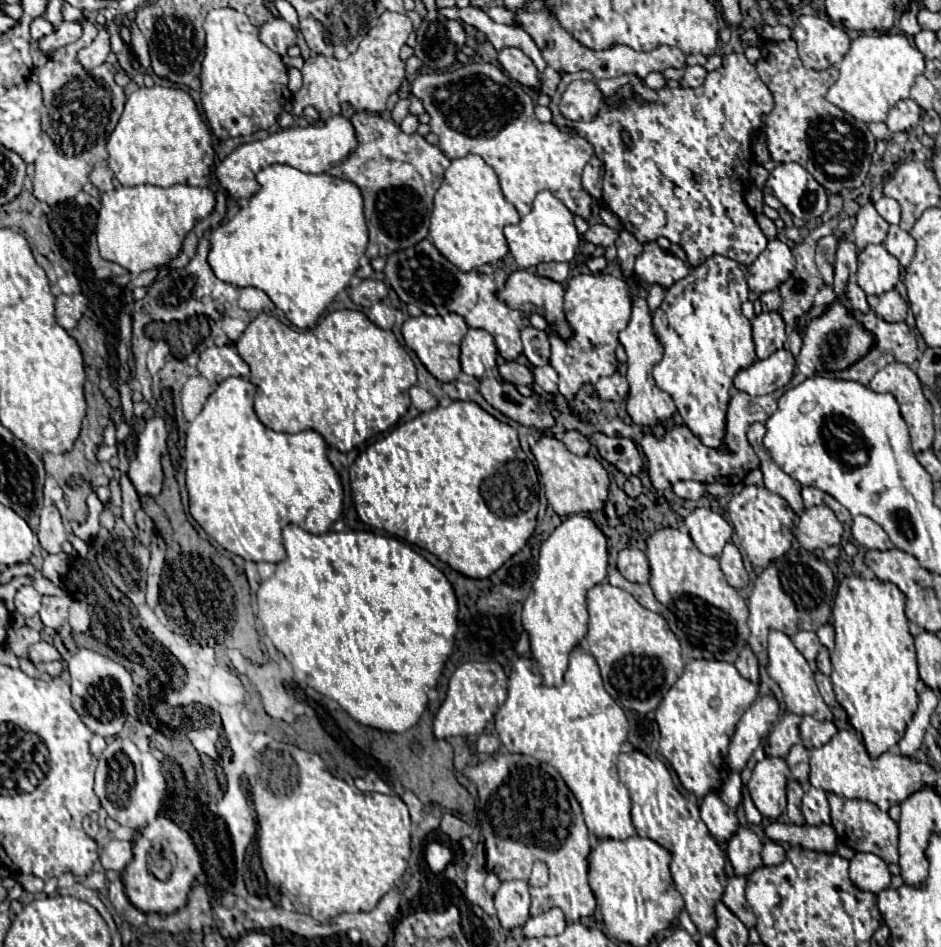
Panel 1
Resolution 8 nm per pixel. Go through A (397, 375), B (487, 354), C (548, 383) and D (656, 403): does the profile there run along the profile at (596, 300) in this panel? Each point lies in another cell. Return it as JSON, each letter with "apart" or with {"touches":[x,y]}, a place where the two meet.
{"A":"apart","B":"apart","C":{"touches":[557,374]},"D":{"touches":[629,319]}}

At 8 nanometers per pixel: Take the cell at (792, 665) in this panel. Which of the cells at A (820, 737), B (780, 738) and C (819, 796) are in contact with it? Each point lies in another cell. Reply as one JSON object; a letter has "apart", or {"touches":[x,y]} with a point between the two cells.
{"A":{"touches":[817,719]},"B":{"touches":[794,713]},"C":"apart"}

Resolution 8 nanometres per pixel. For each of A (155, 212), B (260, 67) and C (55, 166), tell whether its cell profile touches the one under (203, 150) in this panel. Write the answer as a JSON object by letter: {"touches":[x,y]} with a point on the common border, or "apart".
{"A":{"touches":[161,186]},"B":{"touches":[209,128]},"C":{"touches":[115,127]}}

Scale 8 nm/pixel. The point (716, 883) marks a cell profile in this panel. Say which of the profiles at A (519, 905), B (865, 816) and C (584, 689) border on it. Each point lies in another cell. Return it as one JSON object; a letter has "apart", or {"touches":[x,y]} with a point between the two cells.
{"A":"apart","B":"apart","C":{"touches":[628,792]}}

